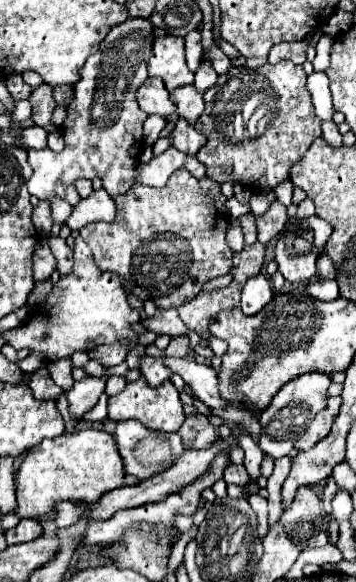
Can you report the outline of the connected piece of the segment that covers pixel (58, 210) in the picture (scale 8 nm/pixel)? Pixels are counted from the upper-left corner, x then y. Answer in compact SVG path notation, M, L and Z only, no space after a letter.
M129 17L127 21L119 23L115 29L111 29L111 33L103 39L103 45L99 47L99 51L95 55L91 55L81 71L81 79L79 83L75 83L75 95L73 101L67 105L67 119L63 121L61 133L65 137L65 149L61 153L55 151L35 151L35 149L27 149L29 151L29 163L33 167L33 177L27 181L29 193L39 197L41 201L47 201L51 207L51 219L55 223L65 223L69 217L69 203L63 201L55 191L57 185L73 185L77 179L93 179L93 177L101 177L103 179L103 189L115 199L117 195L127 193L133 187L133 179L138 179L142 185L161 188L164 187L169 179L169 175L177 169L186 169L195 178L201 179L206 176L207 168L196 157L191 157L185 153L178 151L171 146L159 156L154 156L148 163L139 162L139 147L143 141L143 121L147 119L147 113L143 113L135 101L135 91L139 91L139 85L143 85L143 81L147 81L147 61L151 55L151 45L155 41L153 35L153 23L149 19L143 17Z

